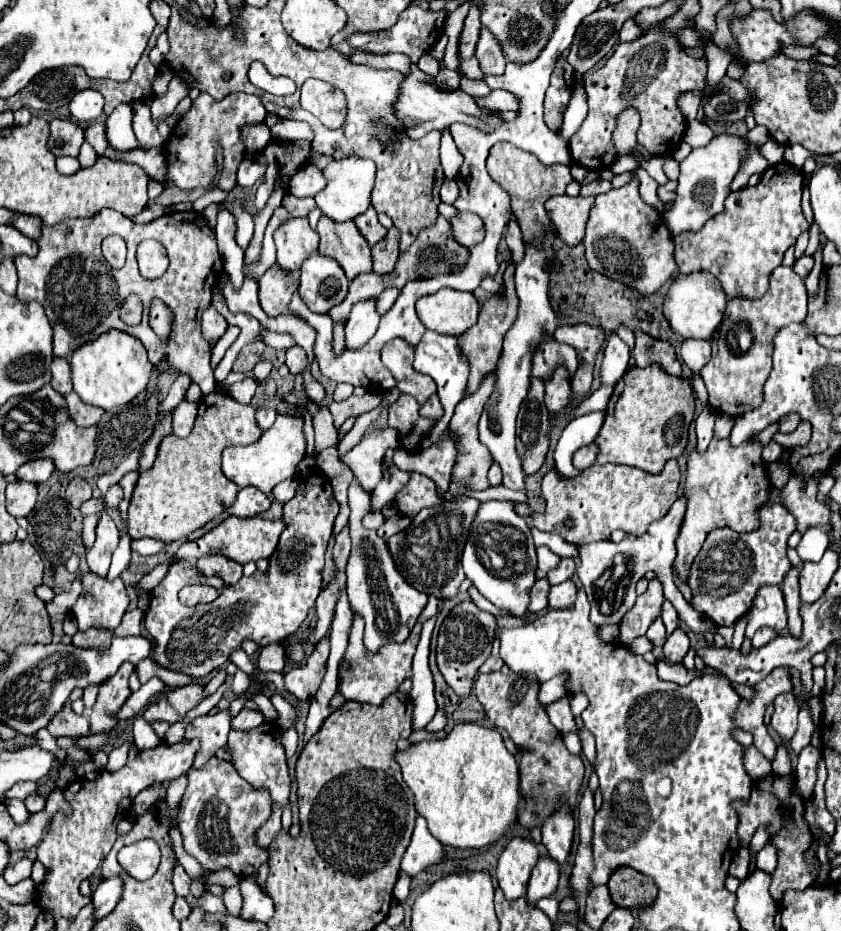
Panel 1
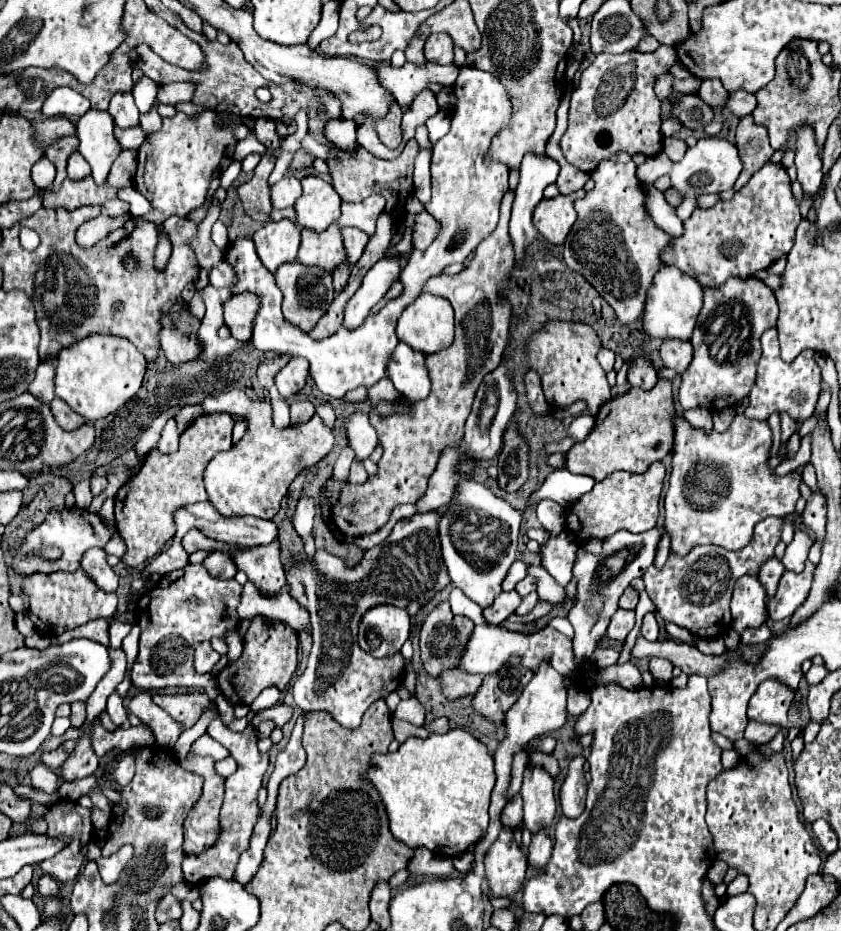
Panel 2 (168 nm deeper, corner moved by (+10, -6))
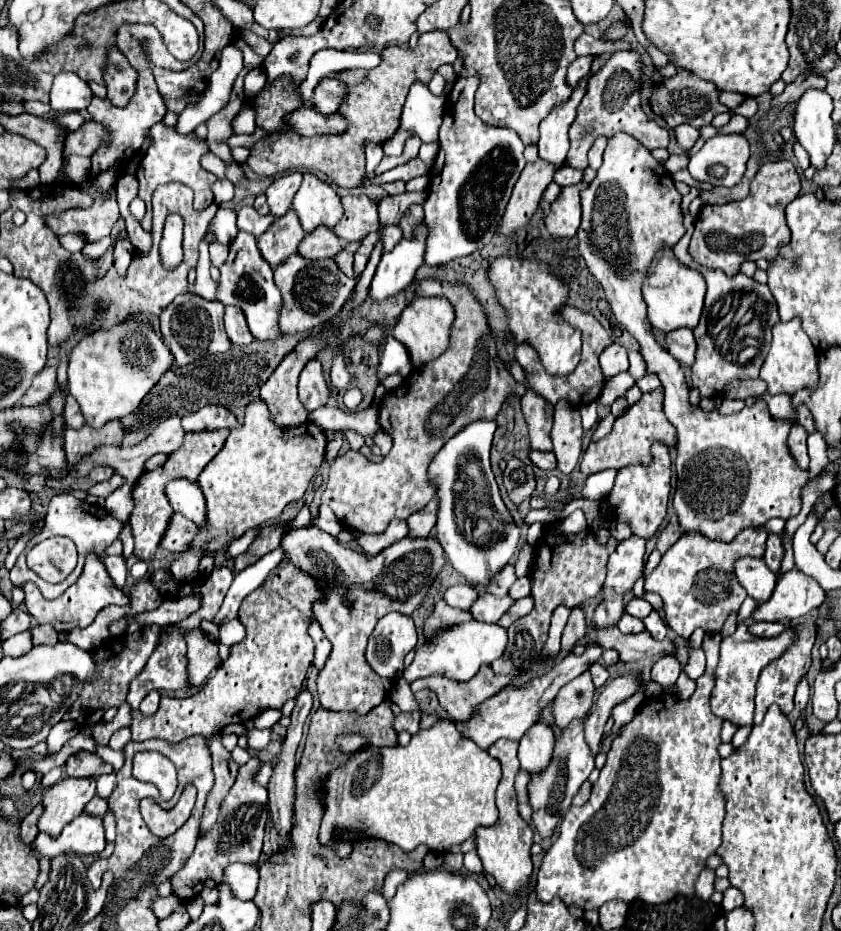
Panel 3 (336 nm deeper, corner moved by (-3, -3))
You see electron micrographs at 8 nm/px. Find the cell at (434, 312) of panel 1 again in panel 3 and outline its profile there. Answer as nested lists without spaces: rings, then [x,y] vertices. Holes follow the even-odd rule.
[[[418,296],[402,310],[396,326],[392,328],[392,336],[406,346],[410,362],[414,368],[420,368],[420,366],[436,360],[448,348],[452,316],[454,316],[454,310],[450,306],[450,302],[444,298]]]

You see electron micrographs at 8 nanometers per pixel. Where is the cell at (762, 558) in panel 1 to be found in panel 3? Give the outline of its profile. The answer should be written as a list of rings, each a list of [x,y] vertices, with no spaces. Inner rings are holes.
[[[756,528],[742,530],[732,542],[710,540],[696,532],[682,534],[682,538],[662,554],[660,564],[644,582],[646,592],[654,592],[662,598],[662,610],[668,628],[672,628],[682,638],[690,638],[696,628],[702,628],[704,632],[720,632],[728,614],[738,610],[748,596],[732,574],[732,566],[740,556],[762,558],[766,536],[766,530]]]

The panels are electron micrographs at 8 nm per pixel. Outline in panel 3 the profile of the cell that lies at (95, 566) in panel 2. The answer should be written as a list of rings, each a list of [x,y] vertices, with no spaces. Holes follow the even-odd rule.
[[[104,556],[104,566],[106,566],[108,574],[112,576],[114,584],[116,584],[118,588],[124,588],[124,584],[126,584],[126,574],[128,574],[124,558],[122,558],[122,556]]]

